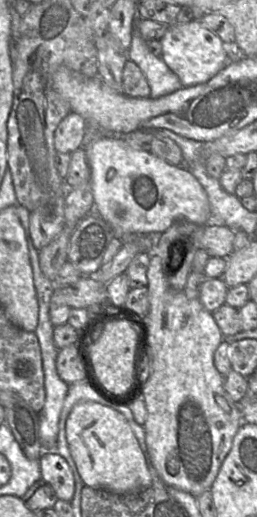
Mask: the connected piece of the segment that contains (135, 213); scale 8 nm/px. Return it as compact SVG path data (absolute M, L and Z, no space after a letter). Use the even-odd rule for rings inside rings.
M121 136L102 137L84 147L90 167L94 207L114 232L163 233L178 218L199 226L207 224L211 215L208 196L196 177L185 166L174 166L163 159L131 147Z

